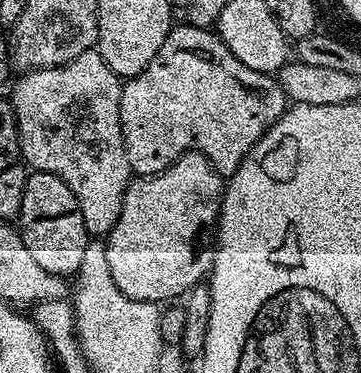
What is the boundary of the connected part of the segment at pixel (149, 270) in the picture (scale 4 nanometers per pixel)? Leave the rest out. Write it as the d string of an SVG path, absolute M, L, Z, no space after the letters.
M195 151L184 153L161 173L133 176L122 199L122 215L118 215L118 223L114 223L104 241L106 263L110 263L110 275L114 275L114 283L118 283L122 295L139 301L172 303L175 297L183 298L189 289L201 284L211 274L214 230L220 220L220 198L224 196L224 187L221 174Z

